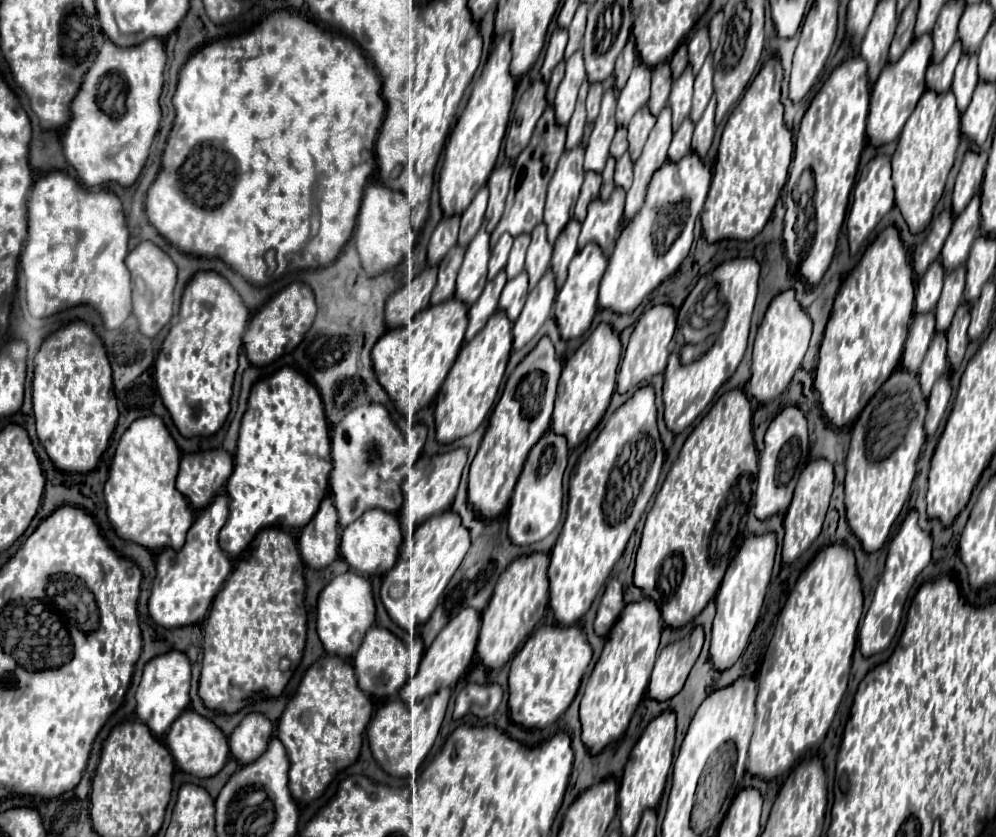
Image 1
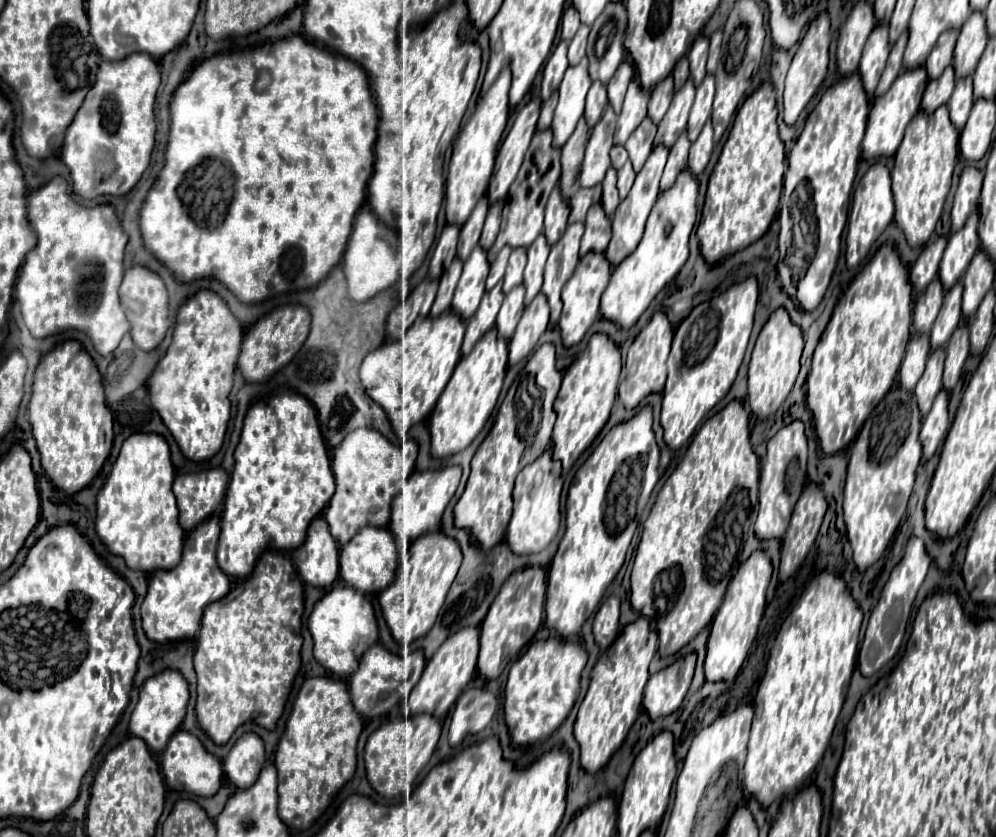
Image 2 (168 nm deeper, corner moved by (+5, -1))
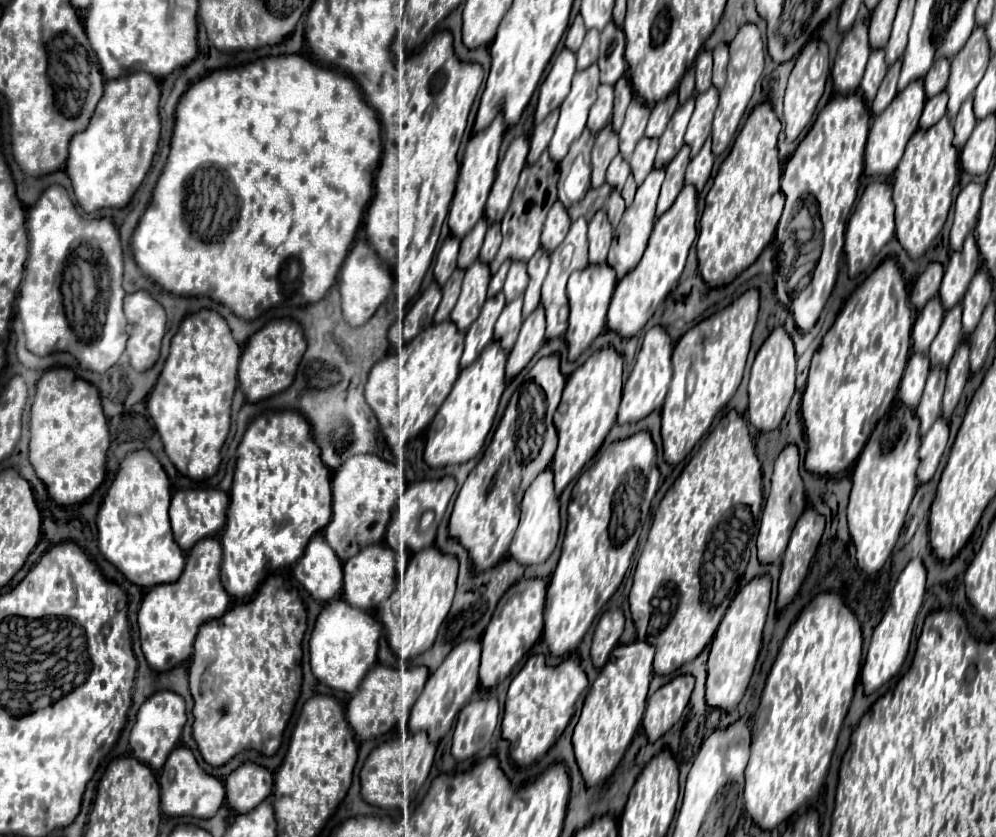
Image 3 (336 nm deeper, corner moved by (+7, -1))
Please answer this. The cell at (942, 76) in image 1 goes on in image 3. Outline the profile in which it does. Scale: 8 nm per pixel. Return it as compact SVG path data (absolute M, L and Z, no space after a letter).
M943 90L941 94L929 98L925 102L925 108L923 108L923 114L921 114L921 128L927 128L927 126L933 126L935 122L939 122L939 118L943 118L947 114L947 92Z

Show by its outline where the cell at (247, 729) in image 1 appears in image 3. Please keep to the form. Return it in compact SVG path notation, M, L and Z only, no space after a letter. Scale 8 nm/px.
M243 762L235 772L225 778L225 790L227 804L235 812L245 814L247 810L259 806L259 802L263 802L263 798L271 794L273 774L257 762Z

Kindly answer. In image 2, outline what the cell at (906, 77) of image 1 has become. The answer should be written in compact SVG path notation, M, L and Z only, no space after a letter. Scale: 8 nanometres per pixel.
M915 68L915 70L909 70L909 72L903 72L895 82L893 86L889 88L887 94L883 94L881 98L875 100L871 112L869 112L869 122L867 122L867 132L865 132L865 138L863 138L863 146L861 146L861 154L865 160L871 160L871 158L877 158L877 156L885 156L885 158L891 158L895 156L899 144L901 144L901 138L905 134L905 126L911 122L911 118L919 112L921 108L921 98L923 98L923 92L925 92L925 86L927 86L927 72L925 68Z

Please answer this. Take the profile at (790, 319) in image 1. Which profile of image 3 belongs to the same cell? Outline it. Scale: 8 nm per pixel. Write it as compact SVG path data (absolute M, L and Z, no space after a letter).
M777 326L769 338L763 342L759 348L753 368L751 368L751 378L748 383L748 408L747 416L749 422L763 432L775 430L785 416L785 410L789 406L789 400L795 392L795 346L789 334L785 332L783 326Z

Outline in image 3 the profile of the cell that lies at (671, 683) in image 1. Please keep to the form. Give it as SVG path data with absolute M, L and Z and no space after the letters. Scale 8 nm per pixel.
M681 674L663 684L655 694L647 698L643 726L649 742L655 742L681 718L681 712L693 692L693 684L695 678L691 674Z

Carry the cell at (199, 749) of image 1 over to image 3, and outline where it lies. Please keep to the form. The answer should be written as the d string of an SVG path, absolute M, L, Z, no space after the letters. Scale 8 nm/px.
M177 746L163 770L159 772L161 784L161 808L169 816L195 816L195 818L211 818L219 806L225 802L225 786L219 778L207 774L195 760L193 752L187 746Z

